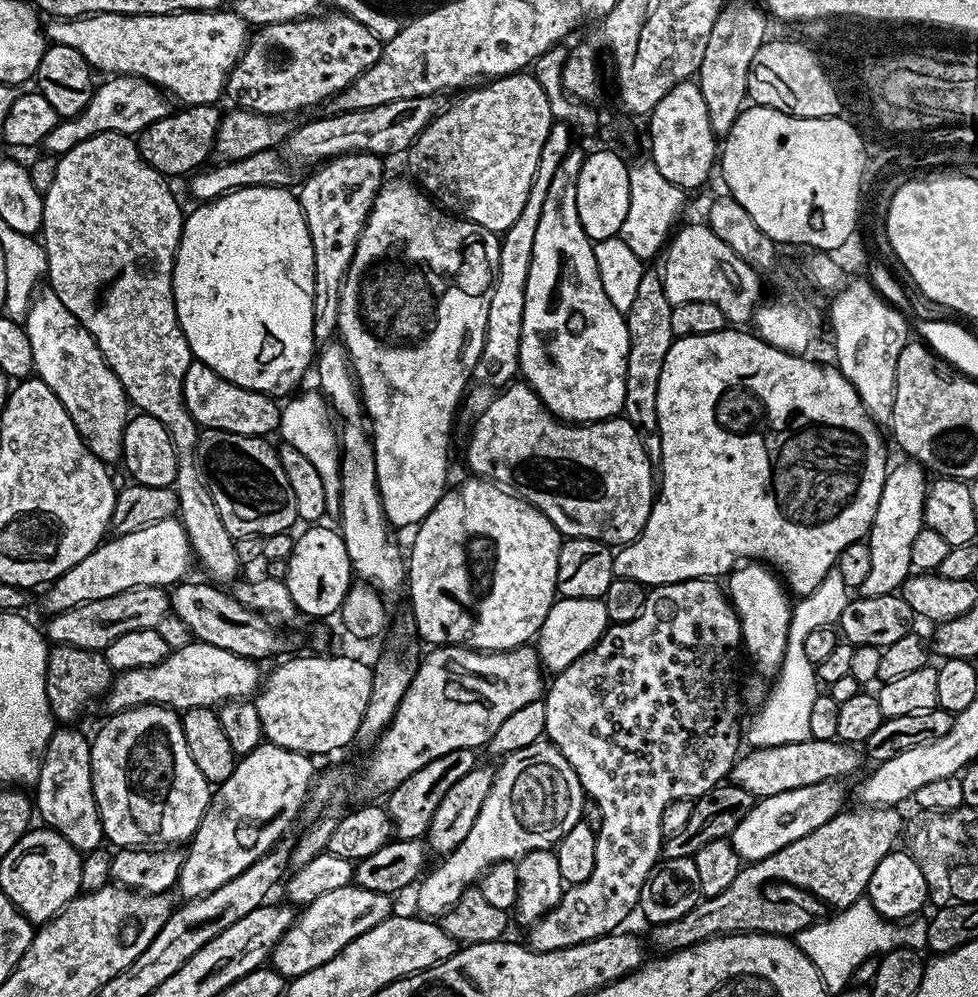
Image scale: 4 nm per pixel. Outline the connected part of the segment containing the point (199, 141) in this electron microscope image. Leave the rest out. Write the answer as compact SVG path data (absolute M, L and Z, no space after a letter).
M216 104L184 106L173 110L166 118L146 126L146 130L142 130L138 137L142 158L166 178L187 177L195 173L205 163L203 160L208 155L213 155L216 147L216 135L222 115L221 109L218 109Z

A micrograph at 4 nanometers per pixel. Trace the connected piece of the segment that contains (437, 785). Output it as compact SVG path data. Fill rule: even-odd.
M470 748L450 750L450 754L442 754L442 758L434 758L434 762L426 762L422 770L414 770L406 782L402 782L386 797L388 817L392 820L395 835L402 840L419 840L427 837L430 818L434 818L434 810L438 810L438 802L446 798L446 790L470 774L472 768L477 767L477 753Z

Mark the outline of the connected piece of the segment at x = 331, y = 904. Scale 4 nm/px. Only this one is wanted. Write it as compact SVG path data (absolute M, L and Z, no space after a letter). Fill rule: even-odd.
M355 883L346 885L342 890L322 894L322 898L314 898L314 902L303 905L301 912L304 913L301 916L299 913L293 919L290 930L286 930L284 937L276 944L276 949L272 951L270 957L270 967L285 978L295 978L322 966L322 962L330 962L330 958L334 958L334 954L338 954L347 944L354 942L354 938L366 934L366 930L378 926L378 922L393 915L392 900L393 897L389 893L358 888Z

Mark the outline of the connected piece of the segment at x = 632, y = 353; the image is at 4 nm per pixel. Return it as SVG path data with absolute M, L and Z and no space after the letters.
M645 270L642 282L639 283L638 294L635 295L634 304L626 313L628 321L628 361L626 362L626 398L624 399L623 419L629 420L644 441L644 449L648 461L656 466L660 463L660 433L656 426L658 414L658 378L662 378L662 362L666 362L666 354L670 350L674 339L670 330L670 314L673 304L666 298L666 290L660 281L660 272Z

